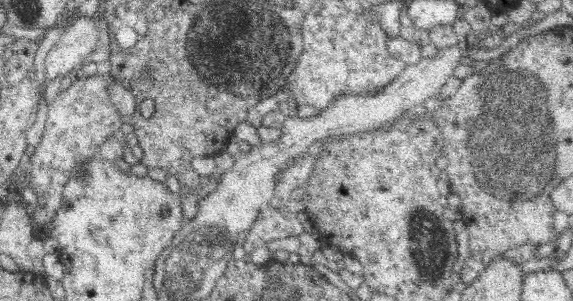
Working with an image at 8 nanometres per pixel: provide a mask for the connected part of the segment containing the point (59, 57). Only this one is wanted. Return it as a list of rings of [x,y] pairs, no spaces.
[[[82,16],[68,26],[45,57],[45,70],[54,77],[62,77],[76,69],[98,43],[95,20]]]

